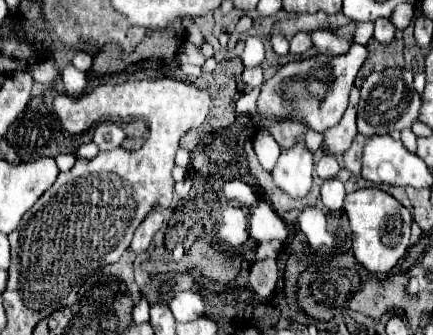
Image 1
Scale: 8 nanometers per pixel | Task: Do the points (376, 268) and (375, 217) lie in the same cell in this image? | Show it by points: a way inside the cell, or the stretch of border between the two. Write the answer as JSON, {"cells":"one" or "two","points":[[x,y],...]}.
{"cells":"one","points":[[375,244],[362,229]]}

